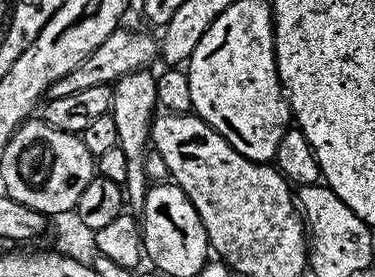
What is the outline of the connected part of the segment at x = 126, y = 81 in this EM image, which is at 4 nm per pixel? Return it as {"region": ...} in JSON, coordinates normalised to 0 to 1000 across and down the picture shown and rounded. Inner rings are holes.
{"region":[[[397,256],[341,264],[320,278],[299,310],[301,390],[296,397],[307,430],[307,462],[317,469],[312,523],[339,560],[339,646],[328,671],[331,708],[347,758],[373,762],[387,751],[392,690],[403,664],[387,625],[387,556],[403,523],[403,469],[413,397],[421,390],[413,343],[416,274]],[[347,740],[347,744],[344,744]]]}

